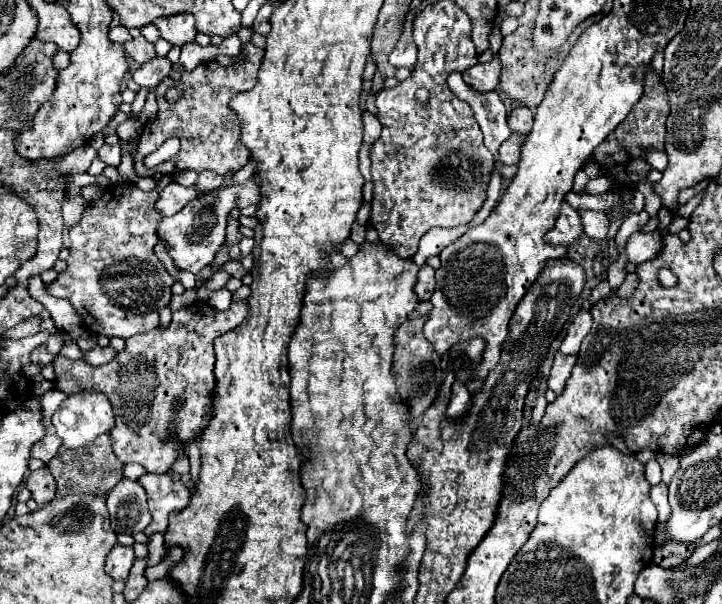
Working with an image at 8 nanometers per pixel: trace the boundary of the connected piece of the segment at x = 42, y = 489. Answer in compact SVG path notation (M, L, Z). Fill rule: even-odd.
M41 468L41 470L35 470L27 476L25 480L25 486L29 488L33 500L43 506L47 502L51 502L55 498L55 480L53 480L53 474L49 472L49 468Z

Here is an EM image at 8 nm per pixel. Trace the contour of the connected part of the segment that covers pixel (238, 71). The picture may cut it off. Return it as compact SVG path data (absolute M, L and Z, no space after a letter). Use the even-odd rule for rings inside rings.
M253 42L243 44L241 52L245 54L243 60L233 60L229 66L221 66L219 62L211 60L205 64L199 64L195 70L187 72L181 64L173 64L175 72L181 72L181 78L175 80L167 76L157 86L157 102L159 112L155 120L149 120L147 126L143 126L143 132L139 136L139 148L135 154L135 172L137 176L151 176L155 170L147 170L143 164L143 158L157 150L167 138L177 136L181 140L181 148L169 164L173 170L213 170L219 176L225 176L227 172L237 172L249 162L249 150L241 144L241 128L237 128L237 116L233 116L233 110L229 108L231 98L237 92L243 92L247 88L253 88L257 82L257 70L263 58L263 50L257 48ZM169 88L179 88L181 98L177 102L167 102L165 92Z

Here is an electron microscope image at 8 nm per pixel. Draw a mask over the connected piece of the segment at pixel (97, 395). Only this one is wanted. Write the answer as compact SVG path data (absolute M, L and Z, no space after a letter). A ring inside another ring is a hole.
M79 392L67 396L53 414L53 426L65 448L83 448L101 432L109 432L115 424L113 408L101 392Z

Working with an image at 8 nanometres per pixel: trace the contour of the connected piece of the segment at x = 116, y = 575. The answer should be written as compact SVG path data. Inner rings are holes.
M115 544L107 556L107 562L105 562L105 572L113 578L113 580L127 580L129 576L129 570L133 566L133 560L135 560L135 554L133 554L133 548L131 546L121 546L121 544Z

